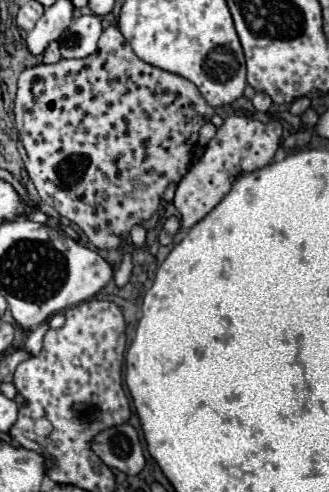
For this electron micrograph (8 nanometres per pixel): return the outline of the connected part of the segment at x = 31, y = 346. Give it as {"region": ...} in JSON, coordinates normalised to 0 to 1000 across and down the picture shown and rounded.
{"region":[[[134,654],[134,659],[122,659],[109,671],[97,671],[91,683],[79,687],[73,707],[79,707],[79,715],[91,715],[91,724],[116,724],[116,715],[128,711],[128,687],[134,687],[140,671],[146,671],[146,659]]]}

